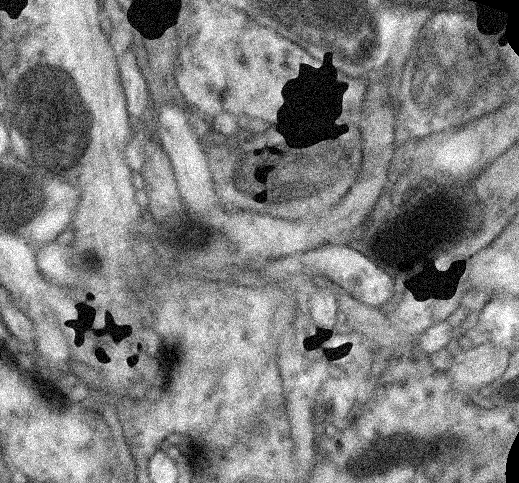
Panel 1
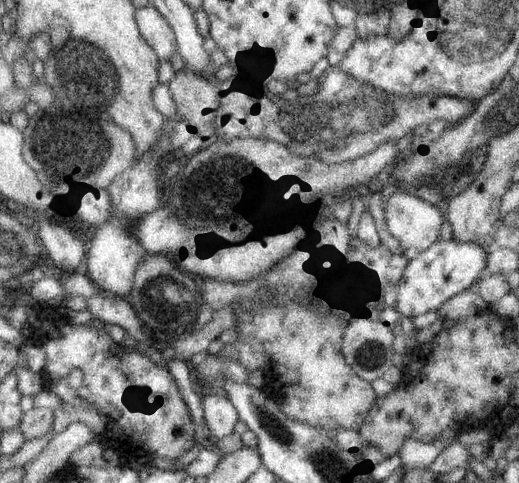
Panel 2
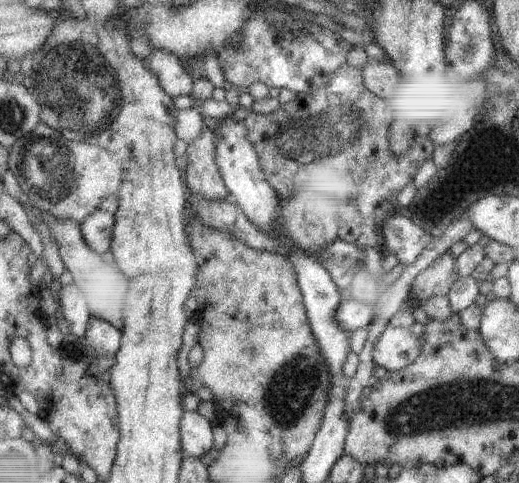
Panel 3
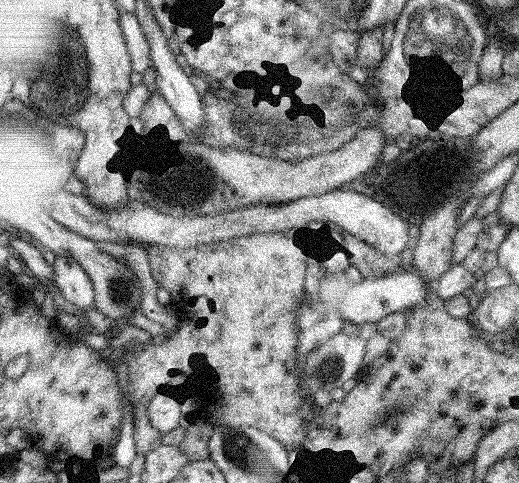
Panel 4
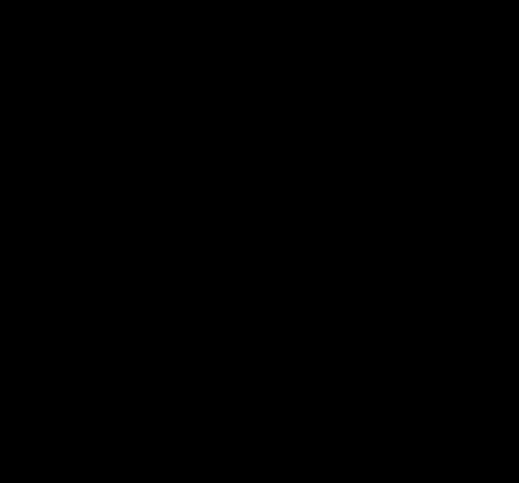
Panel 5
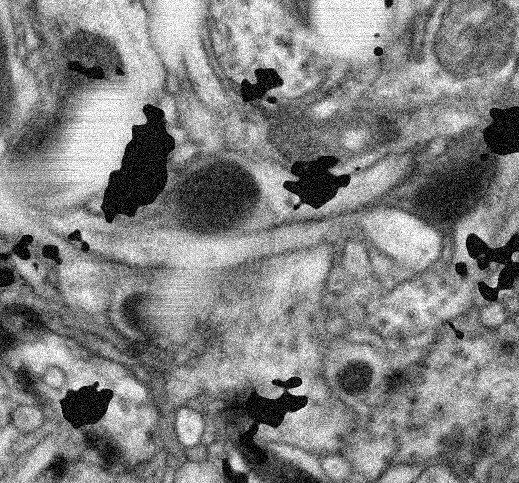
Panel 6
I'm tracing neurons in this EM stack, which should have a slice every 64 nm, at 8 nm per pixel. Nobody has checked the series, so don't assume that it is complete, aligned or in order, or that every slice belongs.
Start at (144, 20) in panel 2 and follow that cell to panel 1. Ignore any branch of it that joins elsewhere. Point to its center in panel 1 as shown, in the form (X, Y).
(138, 96)

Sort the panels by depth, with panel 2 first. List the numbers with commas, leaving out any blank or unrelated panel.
2, 6, 4, 1, 3

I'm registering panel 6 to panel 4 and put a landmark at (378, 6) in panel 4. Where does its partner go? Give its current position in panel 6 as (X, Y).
(405, 16)

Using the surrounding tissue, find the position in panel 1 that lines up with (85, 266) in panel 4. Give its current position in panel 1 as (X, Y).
(61, 315)

